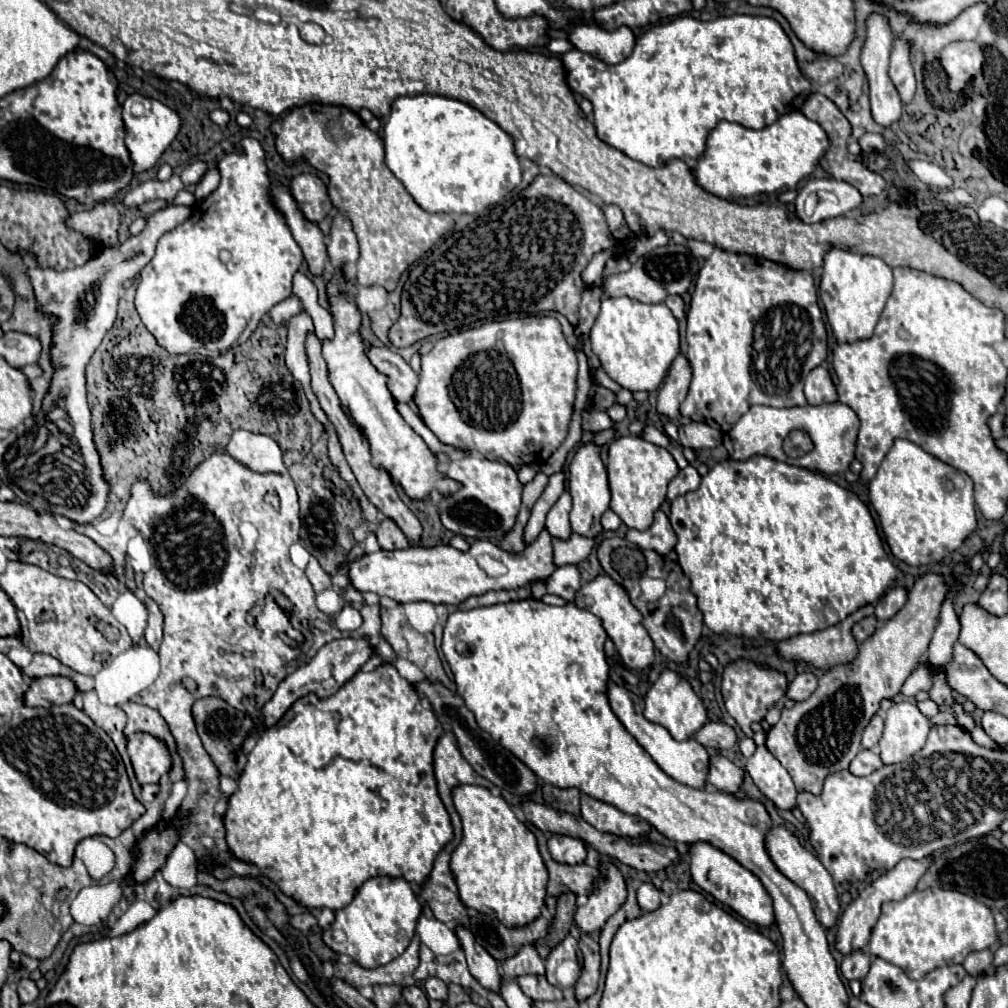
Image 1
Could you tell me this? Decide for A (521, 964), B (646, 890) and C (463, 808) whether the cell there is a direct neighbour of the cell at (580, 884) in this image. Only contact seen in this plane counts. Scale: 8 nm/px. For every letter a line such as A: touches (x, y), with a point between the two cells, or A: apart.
A: apart
B: apart
C: touches (548, 878)

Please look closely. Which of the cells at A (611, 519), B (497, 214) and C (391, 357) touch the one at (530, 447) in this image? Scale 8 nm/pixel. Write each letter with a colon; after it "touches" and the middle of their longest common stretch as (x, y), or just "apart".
A: apart
B: touches (495, 320)
C: touches (416, 387)

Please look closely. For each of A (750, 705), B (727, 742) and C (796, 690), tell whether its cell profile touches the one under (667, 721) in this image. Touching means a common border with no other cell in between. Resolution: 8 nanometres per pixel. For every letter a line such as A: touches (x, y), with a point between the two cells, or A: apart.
A: apart
B: touches (699, 727)
C: apart

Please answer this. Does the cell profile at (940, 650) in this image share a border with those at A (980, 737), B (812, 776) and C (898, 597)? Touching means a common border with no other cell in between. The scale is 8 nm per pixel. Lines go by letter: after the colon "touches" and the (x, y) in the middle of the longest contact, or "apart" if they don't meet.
A: apart
B: touches (937, 621)
C: apart

